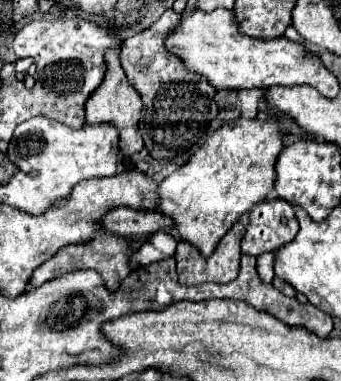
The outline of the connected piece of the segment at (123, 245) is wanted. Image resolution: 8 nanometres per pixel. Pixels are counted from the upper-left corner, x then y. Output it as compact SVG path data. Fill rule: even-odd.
M97 231L93 235L93 239L85 245L69 245L69 247L63 247L59 253L55 253L49 261L45 261L43 265L39 265L39 269L33 273L31 277L31 285L33 287L39 287L43 285L45 281L51 281L55 277L61 277L69 271L75 271L75 269L97 269L103 279L107 281L107 289L117 289L117 285L121 285L121 281L131 273L131 267L129 267L129 257L133 253L133 245L131 245L131 239L127 237L113 237L111 233L105 233L105 231Z

